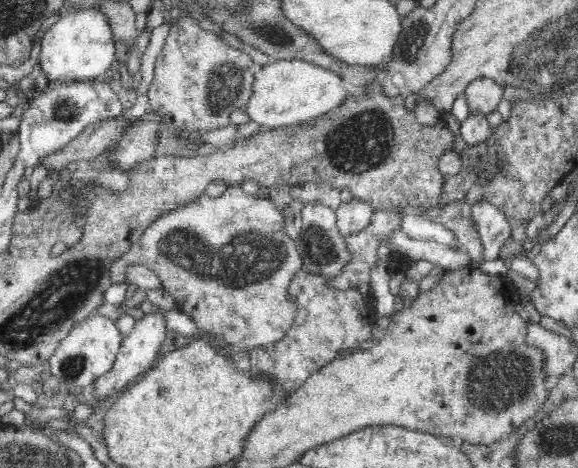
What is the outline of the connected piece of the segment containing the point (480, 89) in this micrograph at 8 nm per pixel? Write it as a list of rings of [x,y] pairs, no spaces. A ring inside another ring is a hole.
[[[486,77],[474,79],[464,93],[469,113],[474,115],[480,113],[486,116],[497,110],[500,102],[504,100],[503,84]]]

